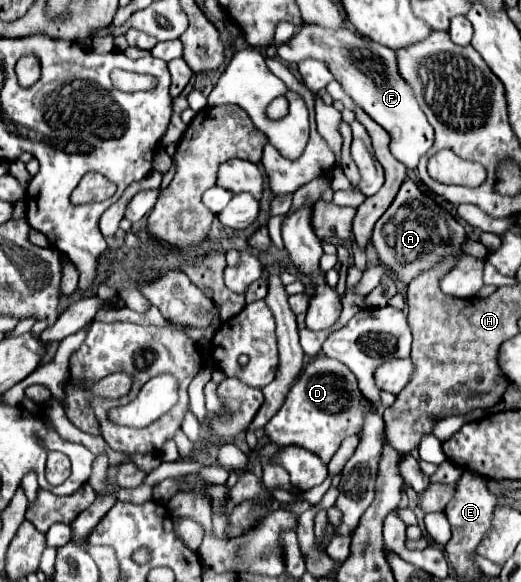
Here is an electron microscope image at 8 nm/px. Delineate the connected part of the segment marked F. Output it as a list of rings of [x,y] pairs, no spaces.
[[[304,24],[302,30],[288,42],[278,46],[278,56],[286,62],[300,62],[304,58],[316,58],[326,62],[328,70],[342,84],[344,92],[364,110],[372,120],[376,120],[390,134],[390,152],[402,162],[408,170],[414,170],[418,160],[430,150],[434,142],[434,130],[428,124],[424,112],[420,110],[412,86],[402,78],[396,64],[396,54],[390,48],[374,50],[374,66],[390,70],[388,74],[368,74],[362,68],[368,68],[362,62],[352,62],[352,32],[350,30],[324,30],[314,24]]]

